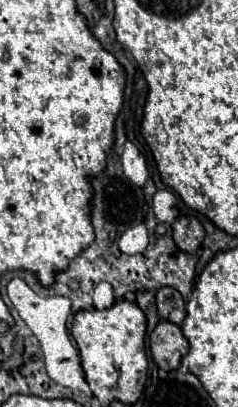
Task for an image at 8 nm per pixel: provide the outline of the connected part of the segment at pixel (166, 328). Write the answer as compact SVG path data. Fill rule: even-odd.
M162 322L150 334L150 354L162 370L176 370L180 360L188 354L188 340L176 324Z

